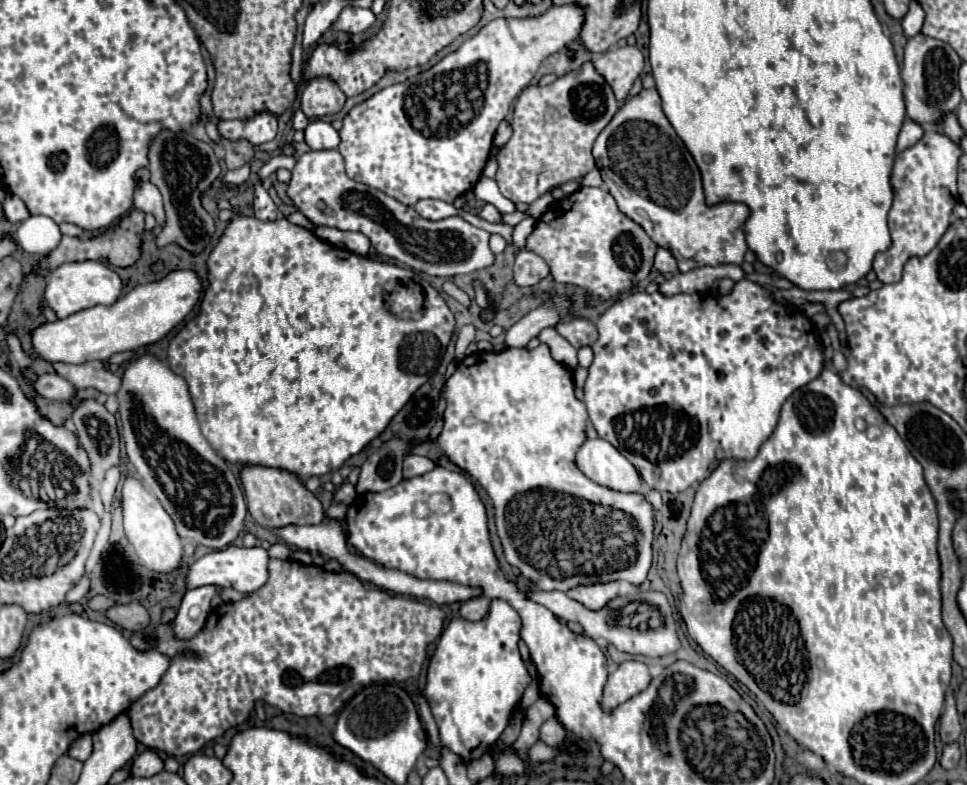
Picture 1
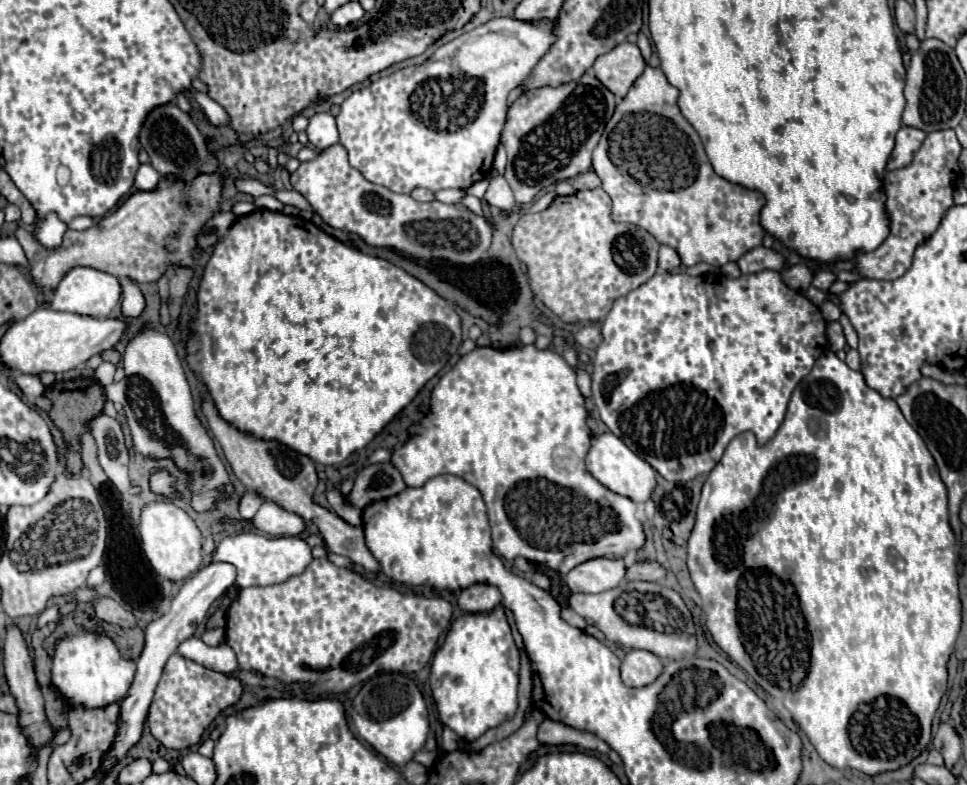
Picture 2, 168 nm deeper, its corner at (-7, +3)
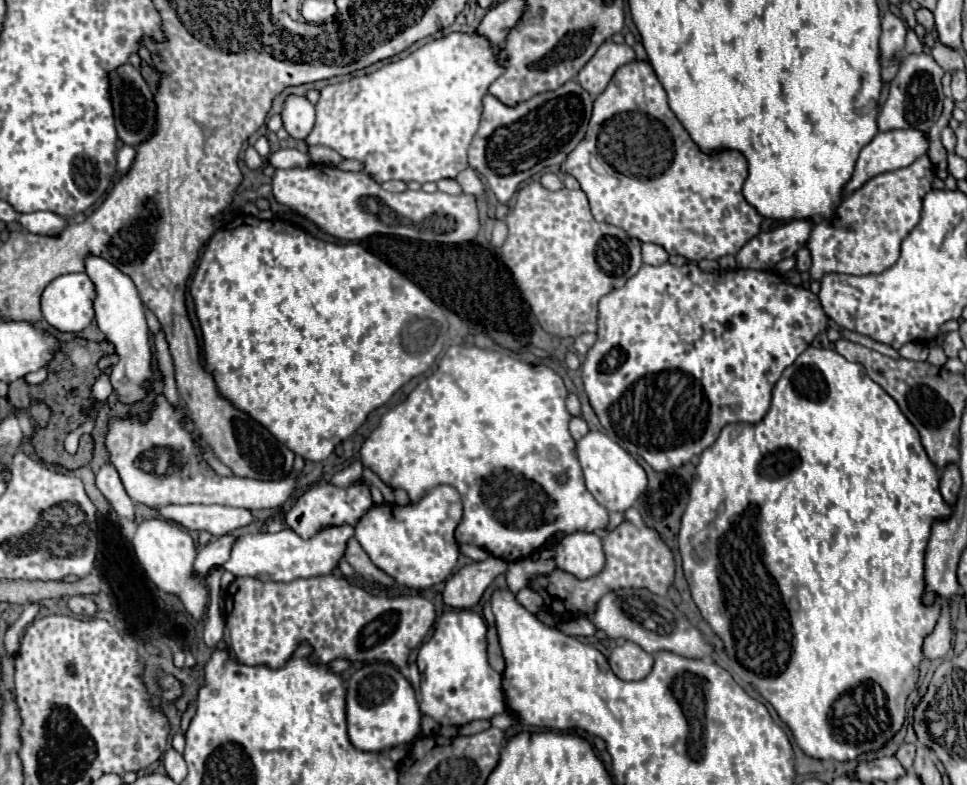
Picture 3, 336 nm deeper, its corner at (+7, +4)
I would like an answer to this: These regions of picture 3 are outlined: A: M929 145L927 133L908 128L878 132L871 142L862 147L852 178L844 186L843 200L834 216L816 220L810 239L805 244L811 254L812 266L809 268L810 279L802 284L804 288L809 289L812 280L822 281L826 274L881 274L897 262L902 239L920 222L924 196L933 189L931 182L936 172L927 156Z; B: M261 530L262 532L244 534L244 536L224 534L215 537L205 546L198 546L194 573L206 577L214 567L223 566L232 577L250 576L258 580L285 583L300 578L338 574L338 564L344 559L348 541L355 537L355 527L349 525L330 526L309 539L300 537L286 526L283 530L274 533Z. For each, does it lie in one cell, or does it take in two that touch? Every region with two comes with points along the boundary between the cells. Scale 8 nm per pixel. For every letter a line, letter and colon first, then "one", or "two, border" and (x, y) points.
A: two, border (926, 155), (921, 155), (908, 165), (874, 175), (852, 193), (843, 197)
B: two, border (237, 536), (229, 557), (223, 565)

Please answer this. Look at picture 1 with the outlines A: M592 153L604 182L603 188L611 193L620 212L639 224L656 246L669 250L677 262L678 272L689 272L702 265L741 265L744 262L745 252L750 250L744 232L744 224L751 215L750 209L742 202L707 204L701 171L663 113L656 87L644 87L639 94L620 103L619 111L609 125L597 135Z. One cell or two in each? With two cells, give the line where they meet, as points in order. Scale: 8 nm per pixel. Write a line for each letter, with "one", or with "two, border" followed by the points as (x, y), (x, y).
A: one

